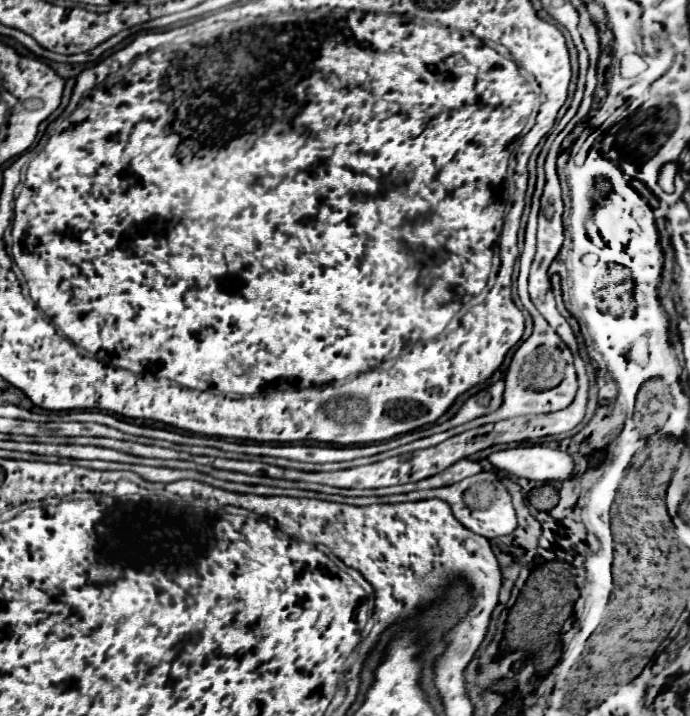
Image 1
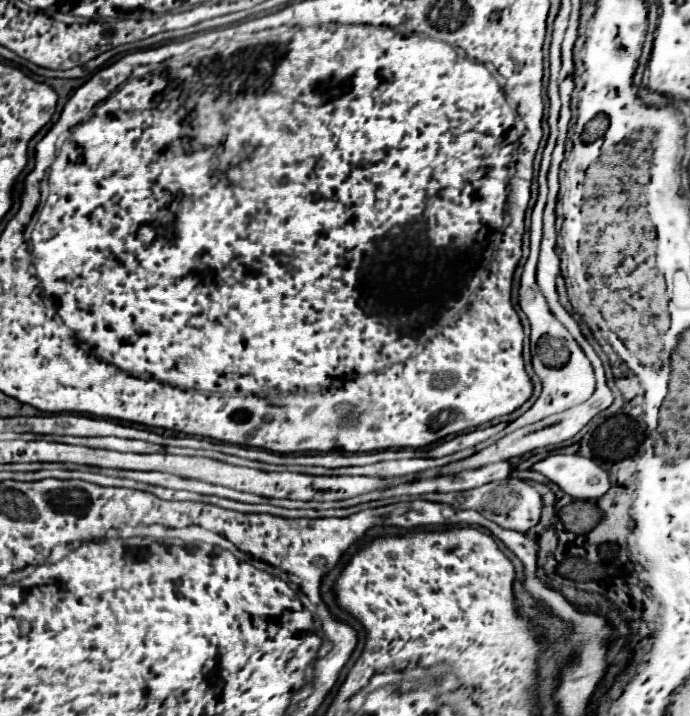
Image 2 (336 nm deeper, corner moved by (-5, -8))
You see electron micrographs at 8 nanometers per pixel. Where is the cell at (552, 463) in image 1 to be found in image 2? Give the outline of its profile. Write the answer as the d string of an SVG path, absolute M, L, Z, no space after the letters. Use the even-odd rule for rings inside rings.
M579 453L551 454L535 462L531 470L547 476L575 500L597 500L611 487L608 472Z

